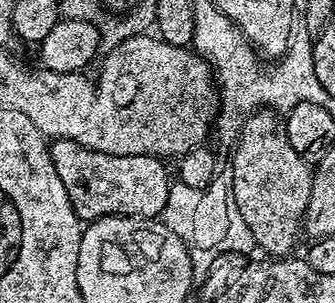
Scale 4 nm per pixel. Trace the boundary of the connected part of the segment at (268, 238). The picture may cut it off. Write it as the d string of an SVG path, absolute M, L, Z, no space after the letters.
M261 109L248 119L239 135L238 143L229 156L228 170L232 173L232 193L236 201L236 209L240 209L240 217L244 217L244 225L252 233L255 244L263 247L270 257L286 257L298 243L298 234L304 231L304 220L308 201L314 188L314 173L305 155L292 149L292 141L288 141L286 124L273 110Z

